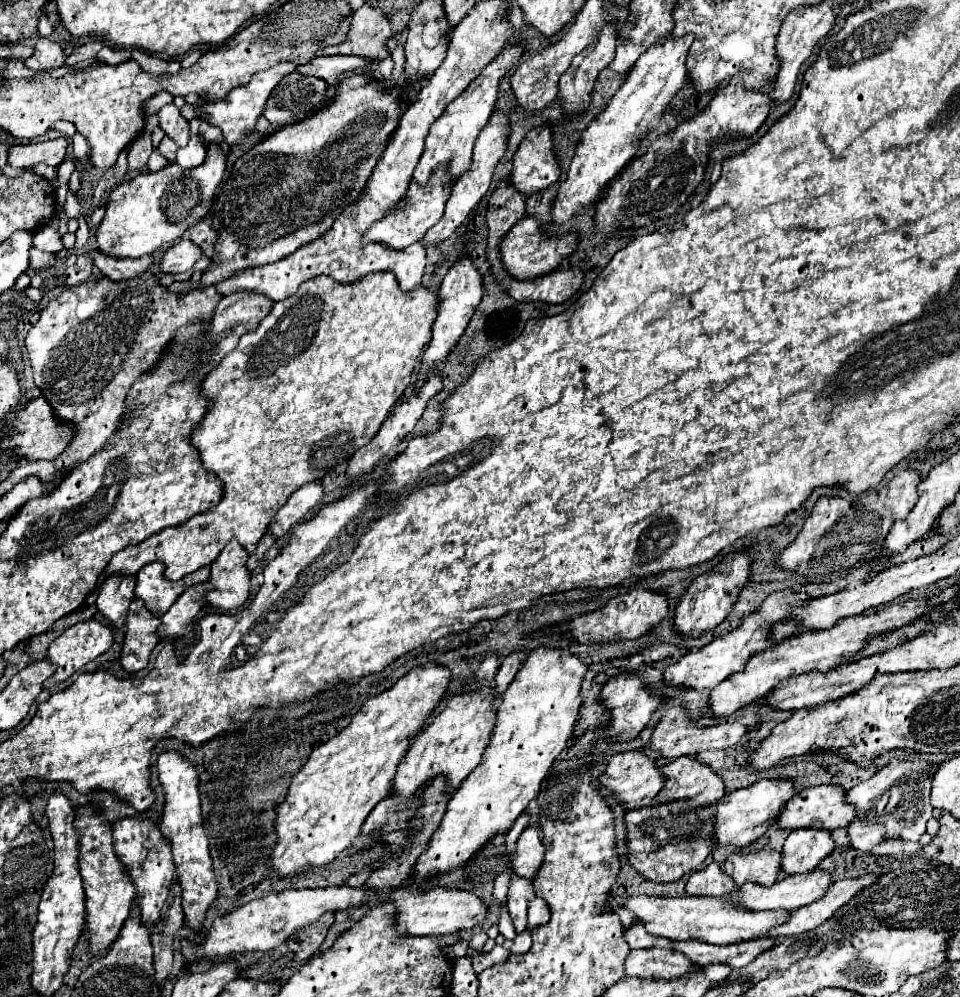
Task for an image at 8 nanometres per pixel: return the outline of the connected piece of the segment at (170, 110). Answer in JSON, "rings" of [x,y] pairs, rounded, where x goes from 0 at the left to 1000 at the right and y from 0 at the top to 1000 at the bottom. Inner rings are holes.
{"rings":[[[178,103],[166,111],[166,127],[176,135],[184,145],[195,145],[199,137],[197,121],[189,115],[189,111]]]}

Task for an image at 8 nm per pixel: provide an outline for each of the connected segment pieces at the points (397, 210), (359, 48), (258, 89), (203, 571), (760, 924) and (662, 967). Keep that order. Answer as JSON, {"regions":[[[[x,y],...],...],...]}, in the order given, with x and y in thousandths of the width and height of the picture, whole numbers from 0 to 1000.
{"regions":[[[[451,180],[451,184],[447,184],[447,188],[439,188],[434,184],[428,184],[426,190],[424,190],[424,196],[395,222],[391,222],[384,232],[380,232],[380,244],[397,244],[397,246],[403,246],[407,250],[422,250],[430,244],[434,244],[439,240],[439,236],[443,236],[443,232],[447,228],[451,228],[459,216],[461,216],[461,208],[468,200],[468,190],[470,186],[464,184],[464,180]]],[[[378,5],[368,15],[364,39],[359,43],[334,49],[334,55],[374,55],[384,59],[401,59],[407,55],[407,39],[407,17],[391,7]]],[[[291,63],[282,69],[276,69],[276,71],[270,71],[264,75],[264,79],[257,83],[257,85],[251,85],[251,87],[245,87],[243,91],[239,91],[239,95],[230,101],[220,102],[216,97],[207,98],[211,100],[211,107],[205,107],[205,113],[211,115],[220,125],[228,125],[228,129],[232,131],[232,137],[234,137],[234,143],[239,145],[247,145],[247,143],[253,143],[264,131],[266,131],[266,125],[268,125],[268,119],[274,115],[276,111],[276,105],[278,105],[278,99],[282,97],[284,89],[291,85],[291,81],[309,71],[309,65],[307,63]]],[[[155,565],[147,569],[147,573],[143,575],[141,599],[147,601],[161,619],[168,619],[197,587],[211,585],[218,579],[218,569],[209,569],[201,577],[195,577],[193,581],[176,585],[168,577],[170,571],[172,569],[168,569],[168,565]]],[[[657,900],[653,902],[651,910],[659,914],[664,924],[670,924],[674,934],[678,934],[684,940],[695,940],[695,942],[726,942],[732,946],[743,946],[743,948],[759,948],[759,946],[770,946],[770,944],[782,944],[801,930],[809,926],[818,926],[820,914],[770,914],[766,910],[755,910],[755,902],[751,900]]],[[[659,952],[651,962],[651,978],[674,980],[674,982],[703,982],[718,978],[720,972],[728,970],[711,956],[684,954],[684,952]]]]}

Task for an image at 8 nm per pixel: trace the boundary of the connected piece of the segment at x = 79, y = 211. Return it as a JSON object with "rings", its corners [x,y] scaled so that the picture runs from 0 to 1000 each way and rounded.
{"rings":[[[71,191],[69,203],[66,210],[73,220],[82,220],[84,217],[89,216],[85,207],[79,200],[79,196],[77,196],[73,191]]]}

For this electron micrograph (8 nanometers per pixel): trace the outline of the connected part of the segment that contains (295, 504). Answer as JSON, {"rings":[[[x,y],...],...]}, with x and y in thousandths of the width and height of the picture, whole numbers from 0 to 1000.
{"rings":[[[326,482],[320,488],[309,490],[280,525],[280,535],[284,537],[284,541],[293,541],[295,537],[299,537],[314,521],[320,519],[320,515],[328,507],[334,505],[334,498],[336,498],[336,492],[332,482]]]}

